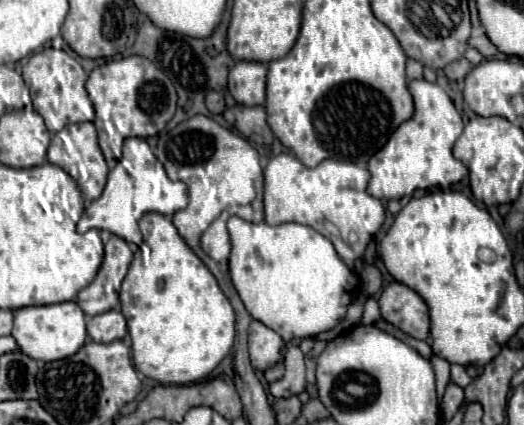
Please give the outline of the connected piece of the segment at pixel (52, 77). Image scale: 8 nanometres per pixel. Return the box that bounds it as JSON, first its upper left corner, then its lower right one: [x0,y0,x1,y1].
[23,47,95,133]

